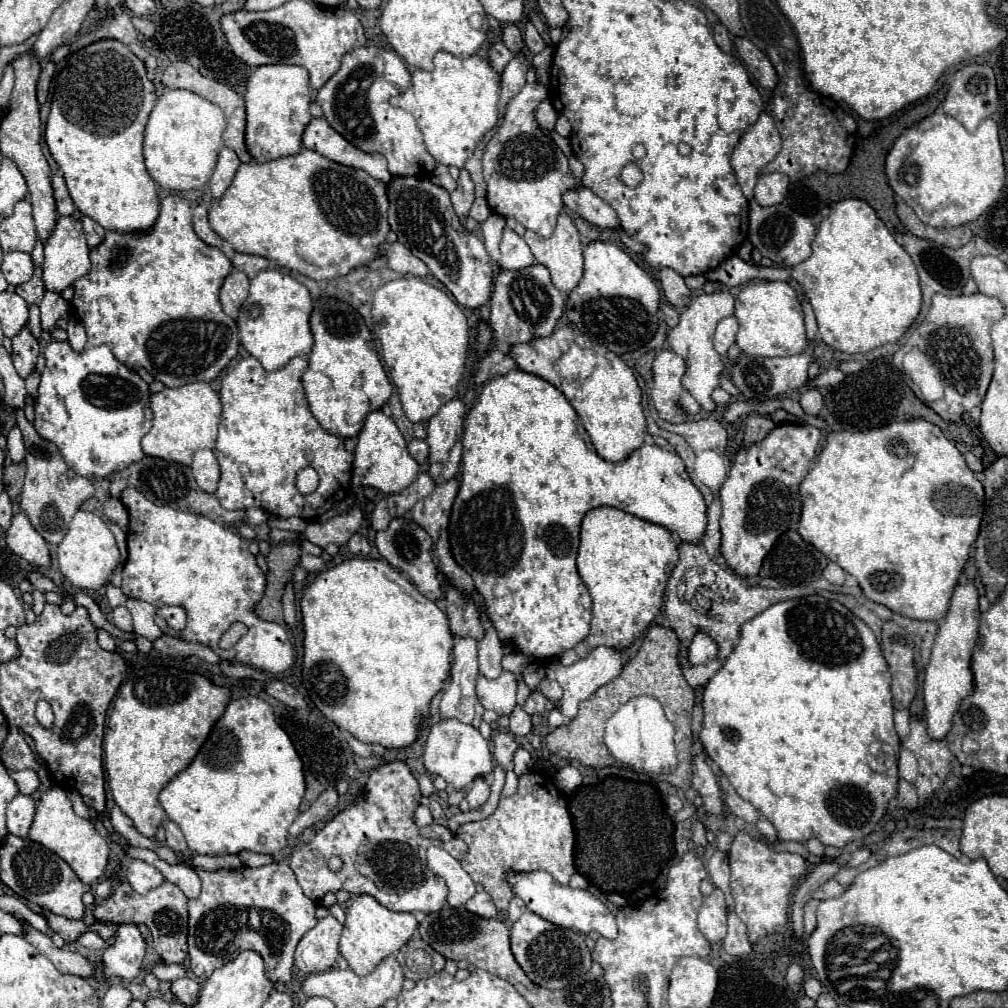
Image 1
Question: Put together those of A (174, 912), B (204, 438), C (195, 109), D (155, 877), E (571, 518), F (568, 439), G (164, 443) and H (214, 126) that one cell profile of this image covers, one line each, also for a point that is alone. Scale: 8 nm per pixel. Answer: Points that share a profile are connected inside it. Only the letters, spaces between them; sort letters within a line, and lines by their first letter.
A
B G
C H
D
E F

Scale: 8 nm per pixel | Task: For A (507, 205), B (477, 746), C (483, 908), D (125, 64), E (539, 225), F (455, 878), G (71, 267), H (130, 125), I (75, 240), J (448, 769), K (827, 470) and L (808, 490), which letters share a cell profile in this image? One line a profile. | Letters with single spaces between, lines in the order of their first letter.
A E
B J
C
D H
F
G I
K L

